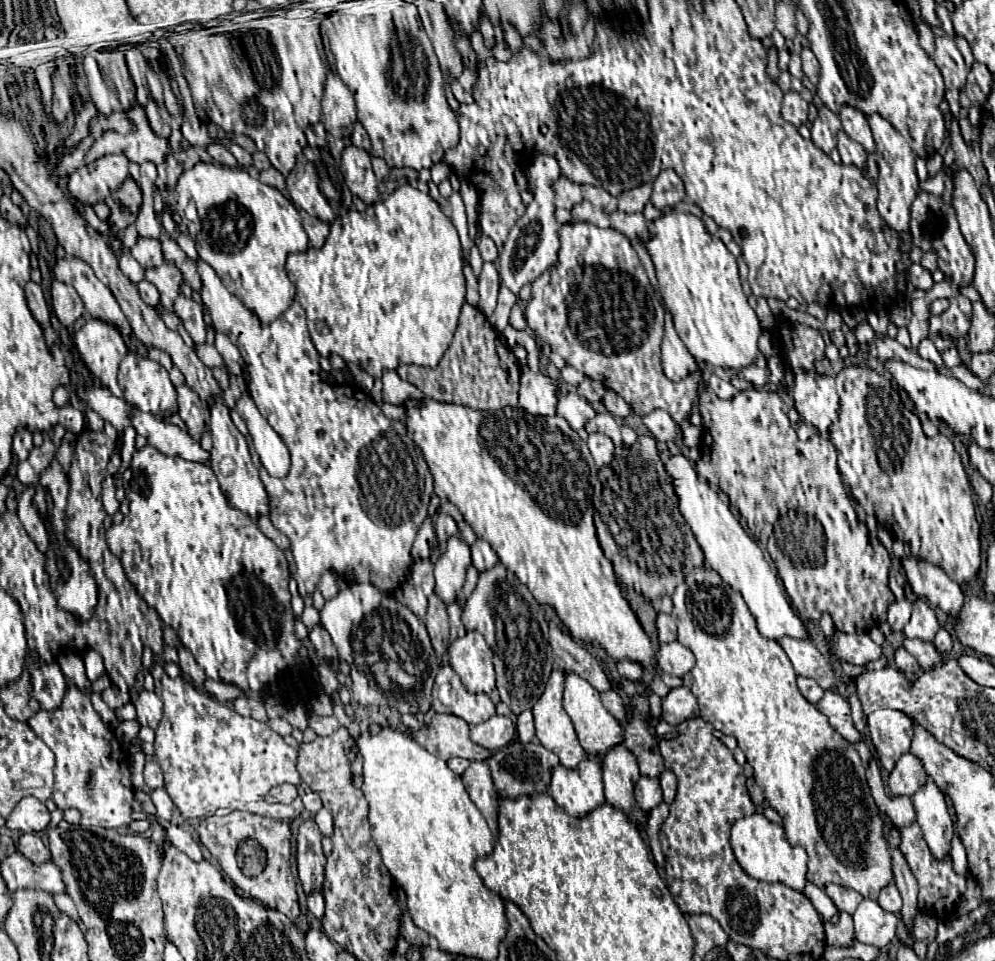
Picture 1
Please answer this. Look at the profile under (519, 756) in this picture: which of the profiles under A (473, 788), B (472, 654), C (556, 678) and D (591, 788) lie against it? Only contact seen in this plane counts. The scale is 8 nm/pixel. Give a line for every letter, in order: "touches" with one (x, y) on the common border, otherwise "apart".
A: touches (492, 777)
B: apart
C: touches (551, 751)
D: touches (551, 776)

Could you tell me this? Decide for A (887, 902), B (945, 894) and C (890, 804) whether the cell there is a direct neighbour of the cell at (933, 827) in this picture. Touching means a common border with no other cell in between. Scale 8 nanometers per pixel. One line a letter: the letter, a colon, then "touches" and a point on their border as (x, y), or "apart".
A: apart
B: touches (927, 844)
C: touches (913, 808)

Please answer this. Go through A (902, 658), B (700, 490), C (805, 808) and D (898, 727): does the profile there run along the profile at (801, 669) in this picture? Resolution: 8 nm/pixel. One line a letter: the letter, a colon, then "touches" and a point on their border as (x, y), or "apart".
A: apart
B: touches (793, 637)
C: touches (788, 658)
D: apart

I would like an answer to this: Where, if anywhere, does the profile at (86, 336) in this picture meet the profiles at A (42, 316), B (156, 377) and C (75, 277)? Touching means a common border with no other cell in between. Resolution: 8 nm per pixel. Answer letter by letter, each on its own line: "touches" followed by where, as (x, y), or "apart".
A: apart
B: touches (117, 373)
C: touches (111, 323)

